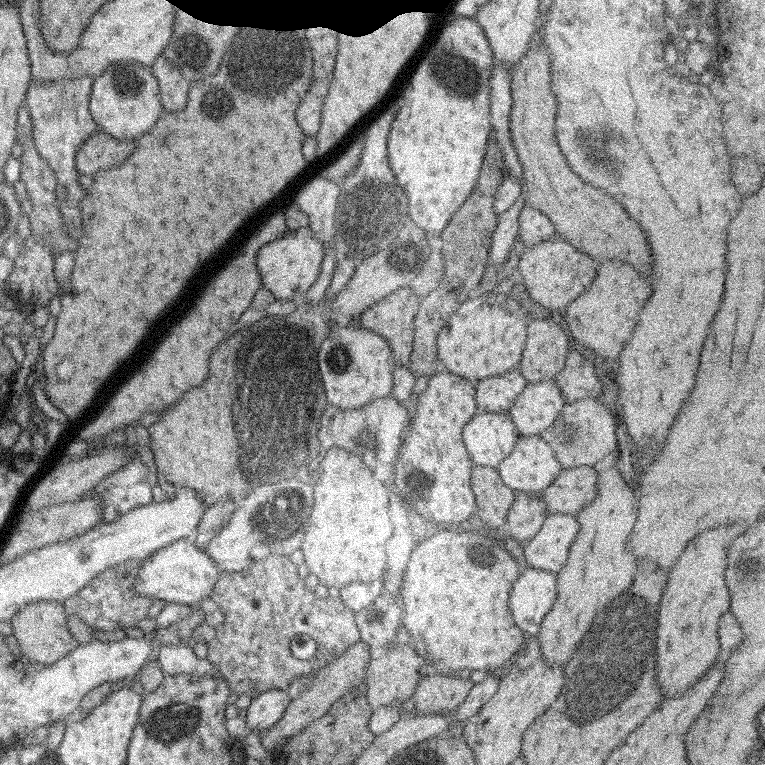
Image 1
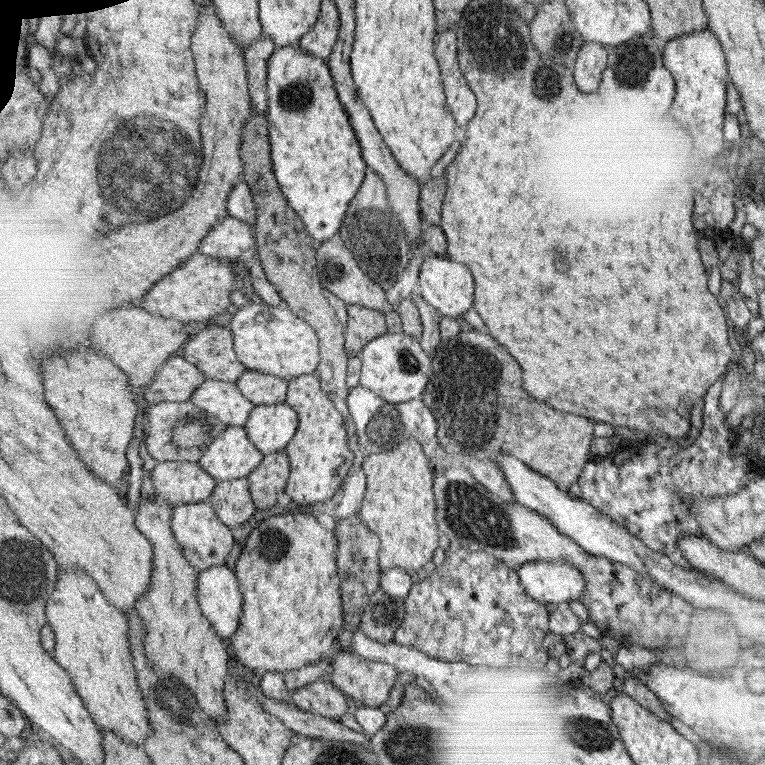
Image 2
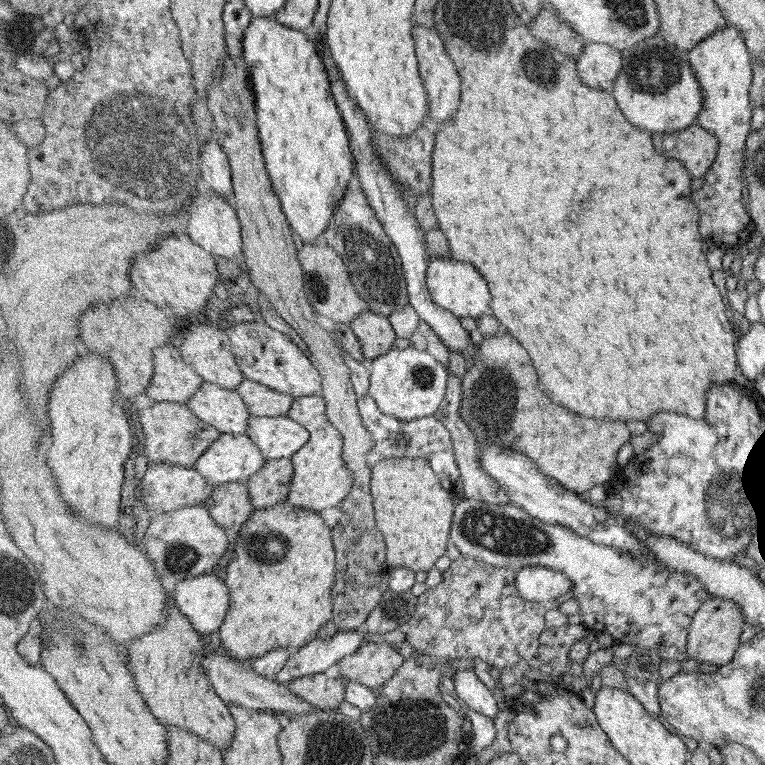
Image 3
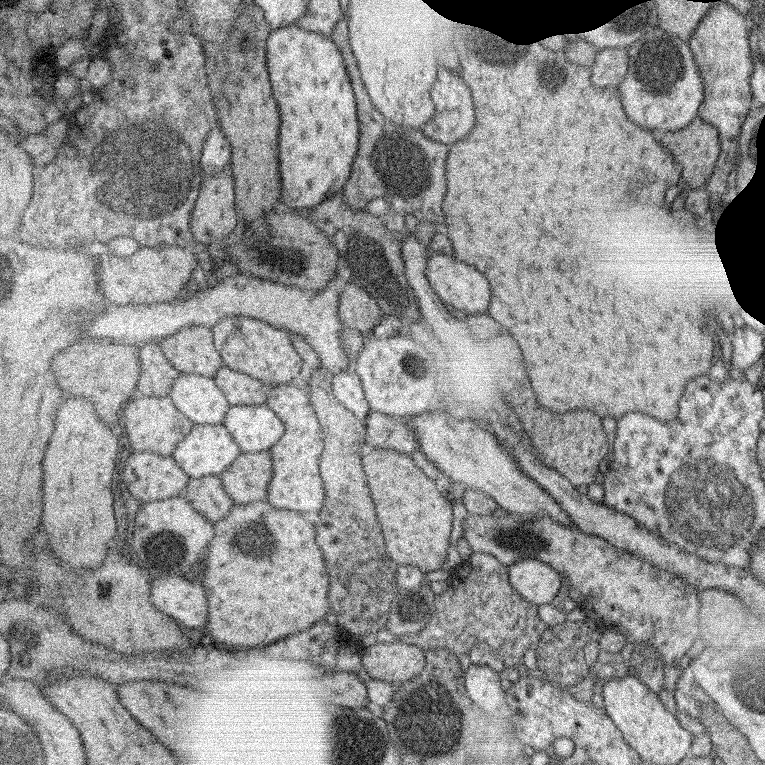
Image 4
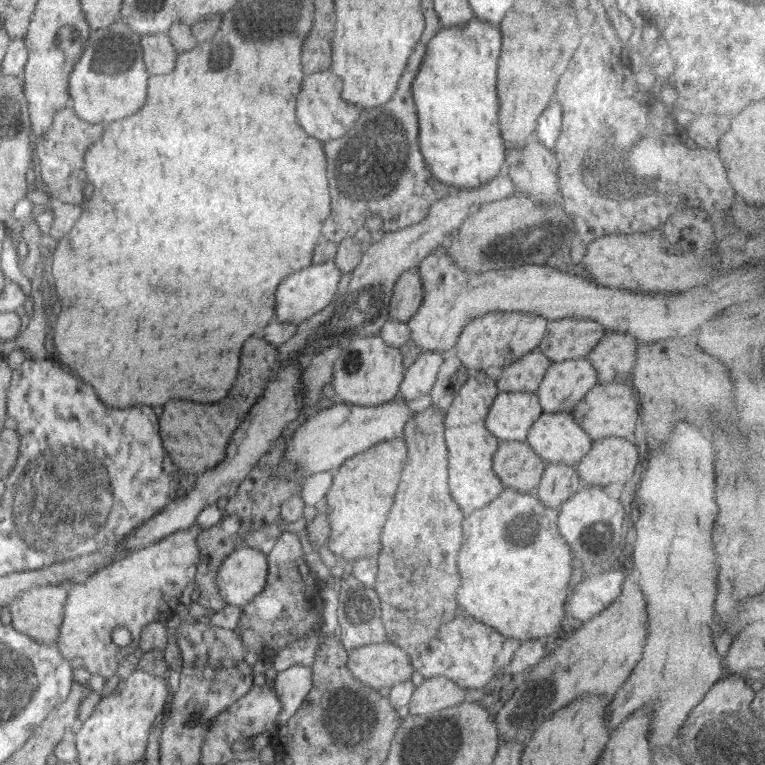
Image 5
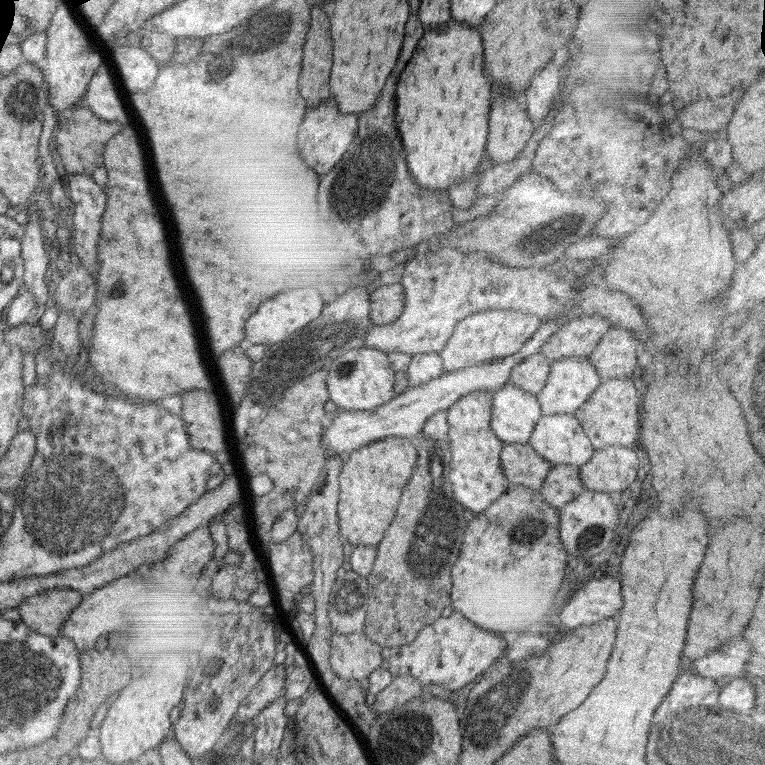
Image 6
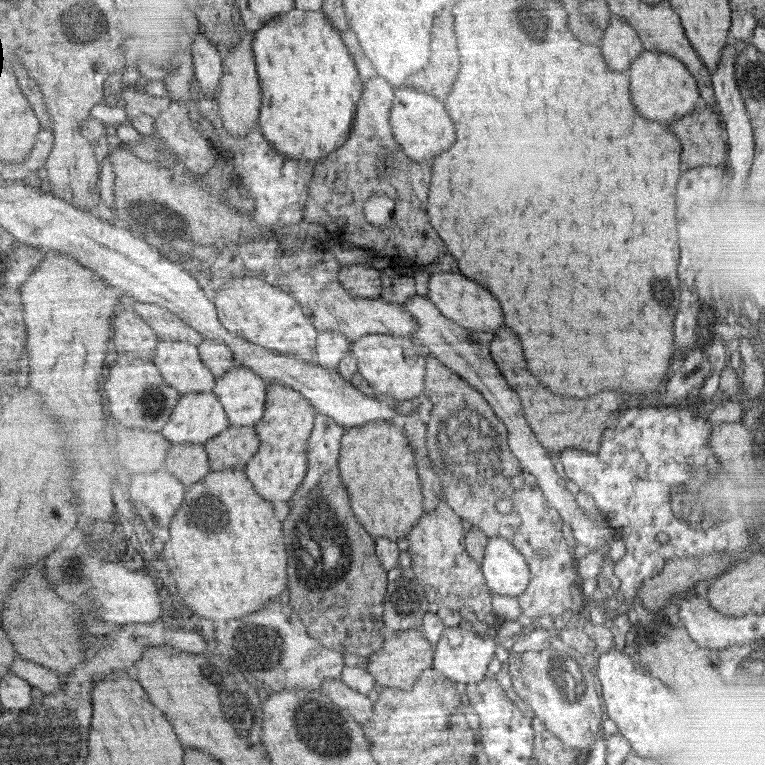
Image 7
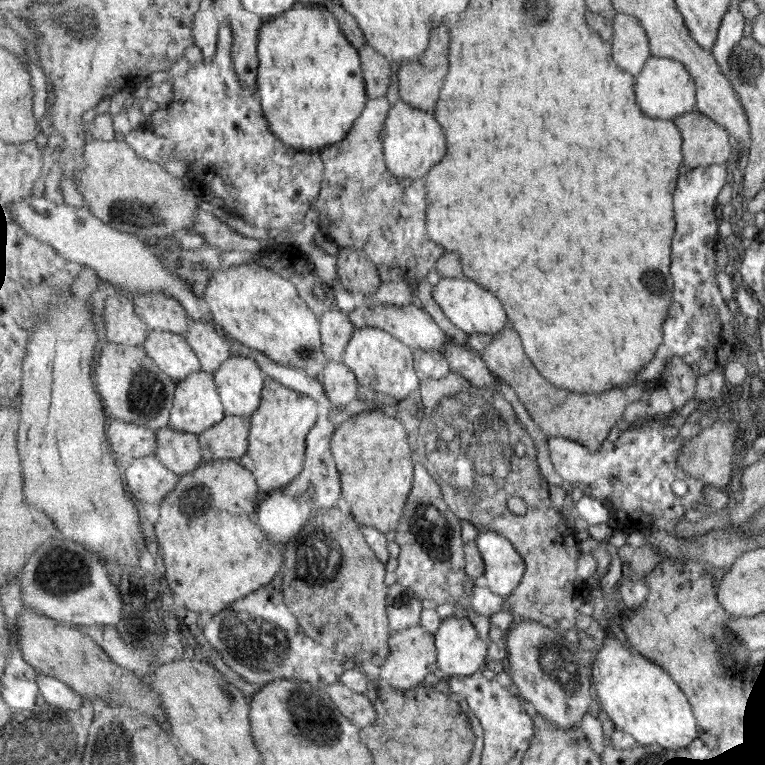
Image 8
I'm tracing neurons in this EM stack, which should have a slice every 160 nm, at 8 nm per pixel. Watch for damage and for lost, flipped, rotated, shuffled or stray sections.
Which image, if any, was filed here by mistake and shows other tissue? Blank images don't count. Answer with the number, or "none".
none

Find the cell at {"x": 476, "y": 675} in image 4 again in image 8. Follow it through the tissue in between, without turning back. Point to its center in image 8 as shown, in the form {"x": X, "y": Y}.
{"x": 460, "y": 652}

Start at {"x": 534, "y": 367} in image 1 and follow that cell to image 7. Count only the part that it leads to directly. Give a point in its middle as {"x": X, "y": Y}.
{"x": 169, "y": 326}

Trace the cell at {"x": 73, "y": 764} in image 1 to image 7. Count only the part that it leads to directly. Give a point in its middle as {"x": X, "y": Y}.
{"x": 658, "y": 722}

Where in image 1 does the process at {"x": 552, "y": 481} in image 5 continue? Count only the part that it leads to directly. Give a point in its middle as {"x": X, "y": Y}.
{"x": 522, "y": 519}

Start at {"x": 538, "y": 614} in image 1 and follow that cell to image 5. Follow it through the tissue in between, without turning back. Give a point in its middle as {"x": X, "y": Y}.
{"x": 592, "y": 595}

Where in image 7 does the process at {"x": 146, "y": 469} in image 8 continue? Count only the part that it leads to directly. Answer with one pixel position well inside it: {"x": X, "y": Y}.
{"x": 158, "y": 495}

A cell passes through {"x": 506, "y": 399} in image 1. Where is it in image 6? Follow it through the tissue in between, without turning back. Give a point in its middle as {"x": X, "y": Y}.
{"x": 529, "y": 376}

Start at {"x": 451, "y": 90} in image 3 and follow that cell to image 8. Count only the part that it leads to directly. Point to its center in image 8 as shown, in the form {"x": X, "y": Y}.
{"x": 414, "y": 141}

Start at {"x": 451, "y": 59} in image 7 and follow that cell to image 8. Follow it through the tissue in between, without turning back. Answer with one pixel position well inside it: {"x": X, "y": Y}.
{"x": 419, "y": 83}

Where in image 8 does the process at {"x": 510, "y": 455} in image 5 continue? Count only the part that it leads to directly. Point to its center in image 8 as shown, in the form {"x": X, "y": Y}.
{"x": 230, "y": 440}

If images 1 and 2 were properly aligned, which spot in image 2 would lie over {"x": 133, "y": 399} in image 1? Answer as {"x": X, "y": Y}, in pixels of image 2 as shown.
{"x": 599, "y": 409}

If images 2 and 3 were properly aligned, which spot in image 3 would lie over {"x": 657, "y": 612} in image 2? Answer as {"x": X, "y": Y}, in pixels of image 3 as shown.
{"x": 661, "y": 612}

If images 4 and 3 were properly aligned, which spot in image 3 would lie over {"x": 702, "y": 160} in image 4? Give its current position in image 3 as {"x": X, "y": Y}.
{"x": 705, "y": 157}

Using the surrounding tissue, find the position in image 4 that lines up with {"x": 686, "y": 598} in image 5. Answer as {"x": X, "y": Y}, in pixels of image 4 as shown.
{"x": 58, "y": 606}

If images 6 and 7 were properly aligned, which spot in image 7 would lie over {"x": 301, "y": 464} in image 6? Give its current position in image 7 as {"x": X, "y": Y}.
{"x": 459, "y": 460}

